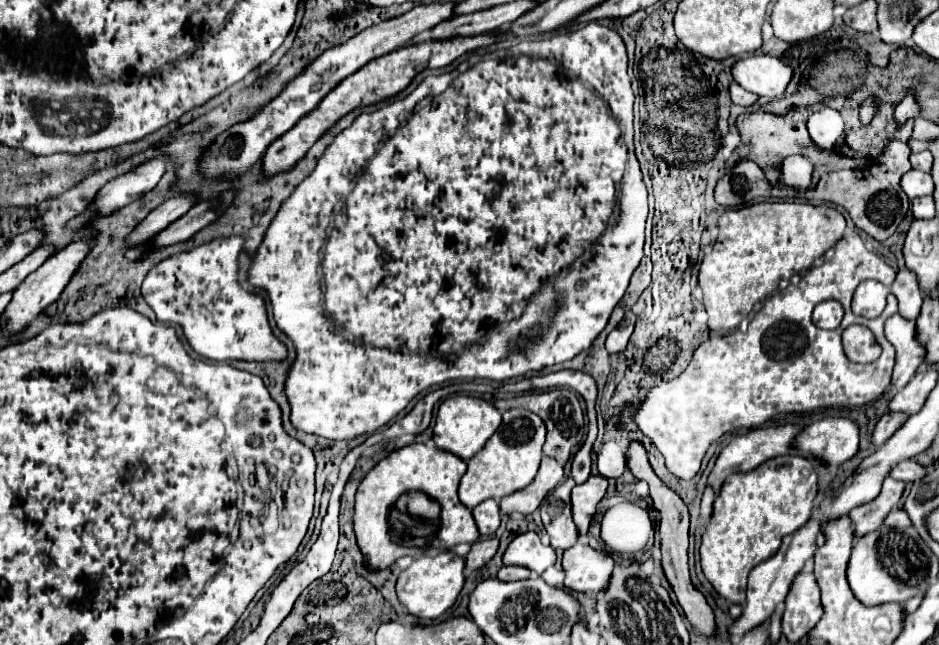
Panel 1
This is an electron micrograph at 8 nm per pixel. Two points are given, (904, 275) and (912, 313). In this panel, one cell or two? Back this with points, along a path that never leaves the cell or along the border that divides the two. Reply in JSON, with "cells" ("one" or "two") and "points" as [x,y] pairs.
{"cells":"one","points":[[905,294]]}

